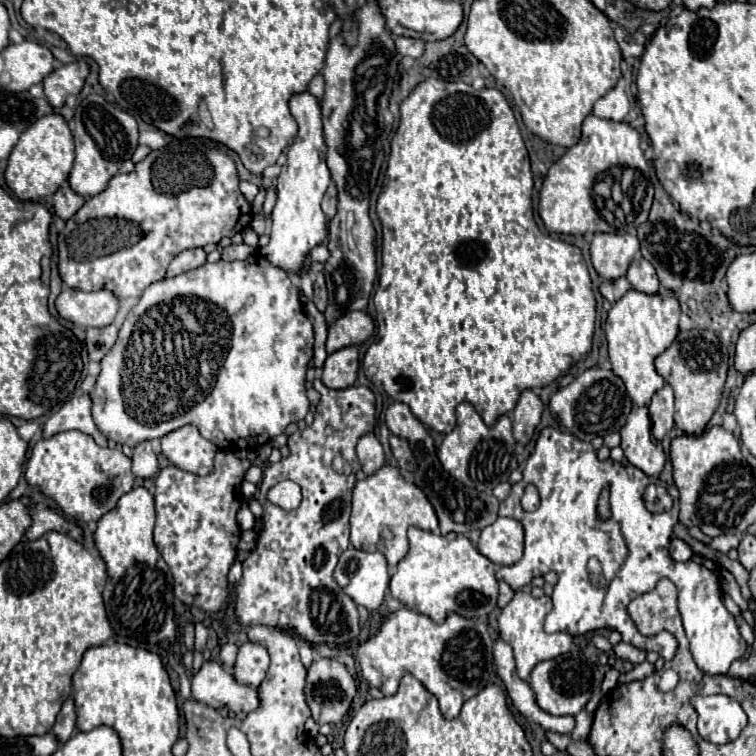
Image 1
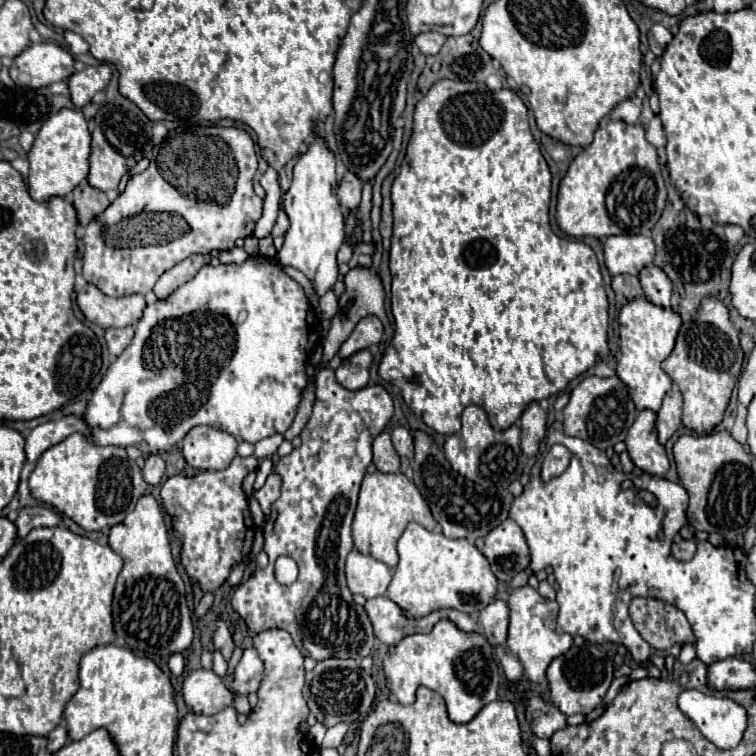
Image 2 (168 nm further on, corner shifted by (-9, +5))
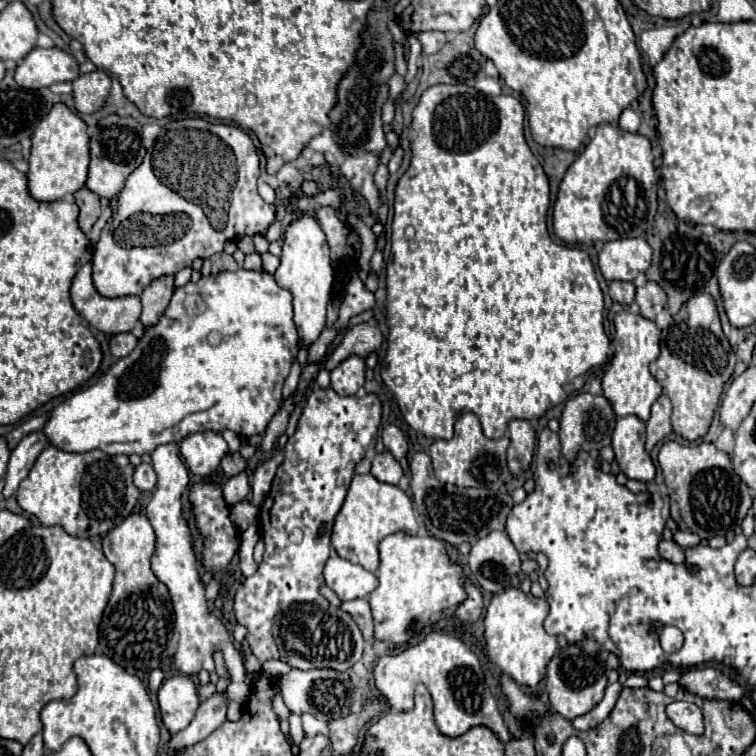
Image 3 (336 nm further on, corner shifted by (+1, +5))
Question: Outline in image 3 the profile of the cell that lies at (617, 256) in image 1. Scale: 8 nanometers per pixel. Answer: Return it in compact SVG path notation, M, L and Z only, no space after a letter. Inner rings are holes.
M645 239L607 241L599 253L599 269L607 281L635 281L651 265L651 247Z

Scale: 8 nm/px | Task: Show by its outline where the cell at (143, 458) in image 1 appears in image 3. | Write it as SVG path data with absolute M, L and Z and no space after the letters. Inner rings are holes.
M141 463L135 467L133 473L133 483L141 489L141 491L153 491L157 485L157 475L151 463Z

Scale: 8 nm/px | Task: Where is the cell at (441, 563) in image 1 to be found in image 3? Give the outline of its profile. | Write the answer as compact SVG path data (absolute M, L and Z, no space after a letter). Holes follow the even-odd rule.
M397 531L379 543L379 555L379 587L369 595L375 637L379 641L391 641L395 647L401 647L423 631L431 615L453 609L467 599L465 585L469 579L463 567L447 555L443 541Z

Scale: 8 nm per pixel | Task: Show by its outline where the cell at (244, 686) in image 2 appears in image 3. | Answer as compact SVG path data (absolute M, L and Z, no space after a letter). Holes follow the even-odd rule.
M215 691L209 699L205 699L199 705L197 715L189 723L189 727L171 737L171 749L175 751L185 749L193 743L199 743L209 733L213 733L227 719L227 707L229 707L227 691Z

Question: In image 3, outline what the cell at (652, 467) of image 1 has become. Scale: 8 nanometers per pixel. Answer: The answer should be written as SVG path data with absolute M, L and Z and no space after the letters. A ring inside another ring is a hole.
M637 415L621 417L613 431L613 451L621 471L629 479L653 481L655 465L645 451L645 423Z

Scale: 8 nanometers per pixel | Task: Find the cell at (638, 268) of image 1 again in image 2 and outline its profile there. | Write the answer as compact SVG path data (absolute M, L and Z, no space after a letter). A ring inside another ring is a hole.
M653 263L647 265L639 273L639 279L641 279L641 287L645 291L647 301L651 301L653 305L659 305L659 307L669 307L673 285L671 285L671 279L667 279L667 275L663 275L663 271L659 267L655 267Z

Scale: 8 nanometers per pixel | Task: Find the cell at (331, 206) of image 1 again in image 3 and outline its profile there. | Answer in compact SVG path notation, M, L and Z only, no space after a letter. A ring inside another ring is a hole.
M357 155L357 157L347 157L345 163L341 165L341 173L349 181L351 189L369 201L373 213L377 213L379 207L379 191L373 183L377 159L379 159L377 155Z

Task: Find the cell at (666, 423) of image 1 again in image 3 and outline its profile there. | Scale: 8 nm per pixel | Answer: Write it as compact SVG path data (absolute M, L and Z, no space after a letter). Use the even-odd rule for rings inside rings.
M661 395L651 407L651 417L647 421L645 449L651 451L655 443L659 443L669 433L671 433L671 401L667 395Z

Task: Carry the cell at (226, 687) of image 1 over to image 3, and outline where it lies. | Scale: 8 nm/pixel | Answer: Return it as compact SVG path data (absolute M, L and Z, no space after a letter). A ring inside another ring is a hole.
M175 675L163 681L159 689L159 709L163 723L171 733L177 733L191 723L197 705L199 691L189 675Z

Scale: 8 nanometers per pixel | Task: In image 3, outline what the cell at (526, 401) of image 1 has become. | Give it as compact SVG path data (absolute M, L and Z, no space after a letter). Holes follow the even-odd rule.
M513 419L509 423L509 439L511 439L511 447L507 449L509 469L513 475L519 475L521 471L527 471L531 465L537 437L527 419Z

